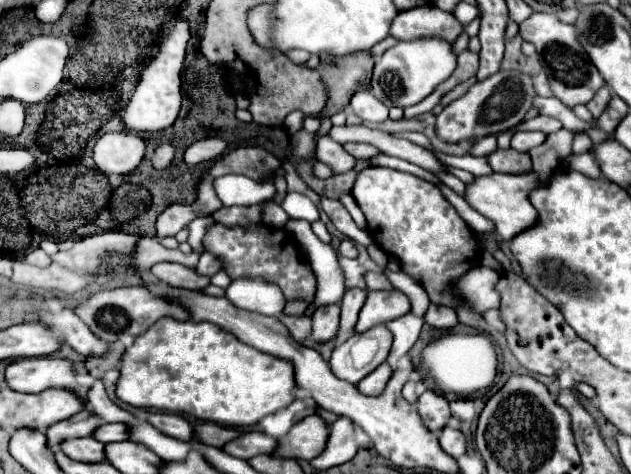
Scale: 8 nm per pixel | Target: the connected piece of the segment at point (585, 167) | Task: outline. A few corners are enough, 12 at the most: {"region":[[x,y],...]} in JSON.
{"region":[[588,152],[562,160],[564,170],[600,178],[600,168]]}

